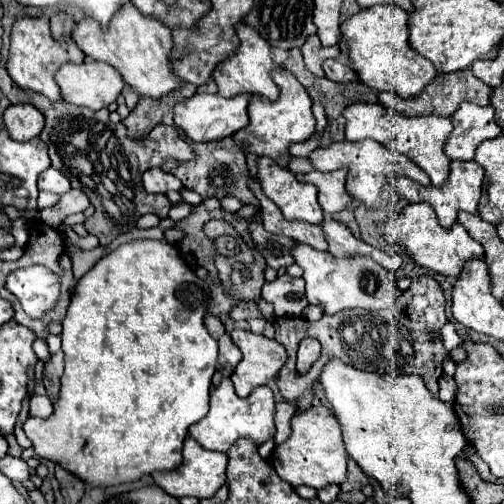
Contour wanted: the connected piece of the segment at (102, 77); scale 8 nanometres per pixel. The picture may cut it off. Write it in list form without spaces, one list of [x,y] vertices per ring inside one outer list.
[[[87,59],[81,65],[67,63],[55,73],[65,103],[89,109],[109,107],[123,89],[123,79],[109,63]]]

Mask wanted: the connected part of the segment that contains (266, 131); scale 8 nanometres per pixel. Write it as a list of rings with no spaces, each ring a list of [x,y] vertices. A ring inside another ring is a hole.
[[[283,67],[273,69],[273,81],[279,85],[279,99],[269,101],[261,95],[253,95],[249,101],[249,125],[233,135],[233,139],[245,141],[245,153],[255,153],[257,157],[267,155],[273,161],[277,161],[281,167],[287,167],[289,163],[289,151],[287,147],[291,143],[307,141],[315,129],[315,117],[311,113],[311,97],[305,91],[305,87],[295,79],[295,75]]]

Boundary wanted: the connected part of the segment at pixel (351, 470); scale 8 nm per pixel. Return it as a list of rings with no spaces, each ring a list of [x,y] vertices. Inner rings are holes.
[[[347,459],[347,479],[339,487],[343,491],[353,491],[353,489],[361,489],[367,483],[369,483],[367,475],[359,469],[359,465],[353,459]]]

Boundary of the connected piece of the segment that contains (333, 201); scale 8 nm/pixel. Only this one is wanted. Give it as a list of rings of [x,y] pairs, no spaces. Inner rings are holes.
[[[345,169],[321,173],[321,171],[311,171],[311,173],[299,173],[297,179],[301,183],[311,183],[319,191],[319,205],[323,213],[337,213],[347,207],[351,207],[353,197],[345,189]]]

